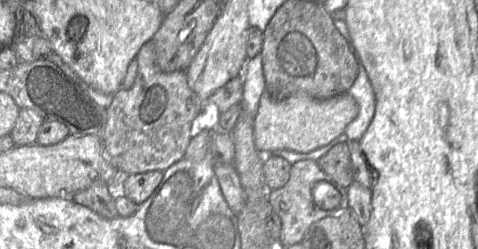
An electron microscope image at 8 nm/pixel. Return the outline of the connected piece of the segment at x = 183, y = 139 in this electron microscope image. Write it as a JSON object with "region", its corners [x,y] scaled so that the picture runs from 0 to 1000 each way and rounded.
{"region":[[[318,161],[303,173],[291,201],[285,241],[289,245],[289,289],[280,329],[280,341],[272,357],[249,357],[241,378],[232,422],[224,434],[224,498],[218,534],[211,550],[218,614],[228,651],[247,683],[255,703],[272,703],[285,695],[301,695],[318,683],[345,687],[351,671],[385,635],[389,598],[404,546],[416,534],[421,522],[433,522],[431,514],[418,514],[421,454],[423,454],[423,406],[395,349],[389,281],[372,281],[362,289],[343,289],[326,253],[326,225],[320,189]]]}

